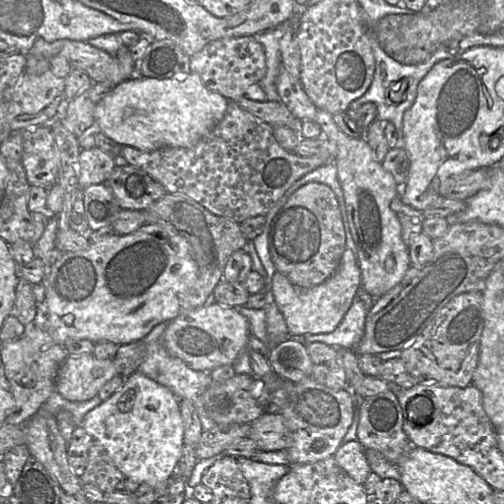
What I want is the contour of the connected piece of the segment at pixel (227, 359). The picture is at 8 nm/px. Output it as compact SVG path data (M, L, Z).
M209 302L199 308L182 311L171 320L164 333L164 345L171 355L183 360L193 370L210 373L220 366L233 365L239 354L246 350L250 336L249 322L236 308Z

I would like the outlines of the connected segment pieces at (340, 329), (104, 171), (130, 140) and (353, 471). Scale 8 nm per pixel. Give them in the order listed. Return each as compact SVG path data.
M355 294L351 307L338 327L330 333L304 335L306 344L323 342L337 349L355 351L364 336L368 312L360 297Z
M94 147L89 150L81 149L79 154L79 178L80 188L86 188L92 184L105 183L115 167L115 157L112 157Z
M192 72L182 77L167 79L146 78L137 74L114 86L110 93L96 104L95 131L101 131L122 146L132 146L141 151L162 147L190 148L208 136L223 119L228 102L220 93L206 88L200 76Z
M357 440L342 443L333 457L338 465L358 484L363 485L372 472L365 448Z

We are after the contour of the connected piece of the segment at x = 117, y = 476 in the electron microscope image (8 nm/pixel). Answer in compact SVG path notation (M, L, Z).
M94 440L89 450L85 472L80 477L81 483L94 485L102 492L109 493L124 479L127 478L116 467L105 447Z

